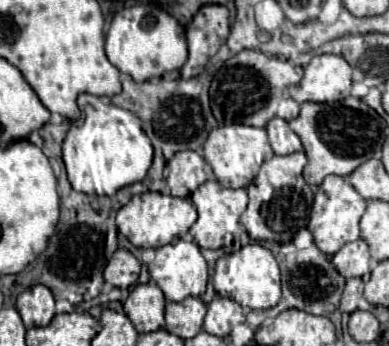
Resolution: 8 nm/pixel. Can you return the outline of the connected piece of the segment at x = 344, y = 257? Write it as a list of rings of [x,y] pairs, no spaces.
[[[364,239],[346,243],[334,257],[334,267],[342,277],[368,277],[370,275],[370,253]]]

